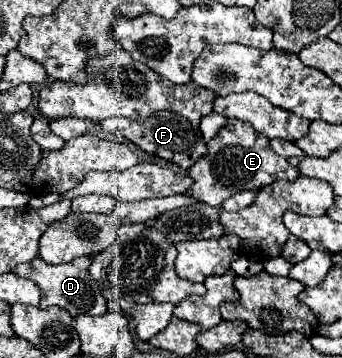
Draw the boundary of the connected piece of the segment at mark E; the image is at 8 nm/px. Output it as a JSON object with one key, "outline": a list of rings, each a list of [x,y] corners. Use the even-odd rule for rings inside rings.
{"outline":[[[226,120],[220,132],[206,144],[206,150],[206,156],[198,158],[196,164],[188,168],[188,176],[194,180],[190,196],[214,208],[220,208],[228,196],[240,190],[260,190],[274,180],[298,178],[298,170],[270,148],[270,140],[242,120]]]}

